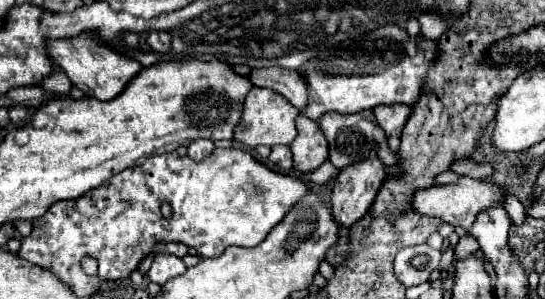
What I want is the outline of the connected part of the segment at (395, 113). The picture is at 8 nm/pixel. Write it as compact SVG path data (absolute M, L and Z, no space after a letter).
M391 104L389 108L373 108L377 124L385 130L387 134L387 144L393 152L397 152L399 148L399 138L401 138L401 130L411 114L411 108L405 104Z

